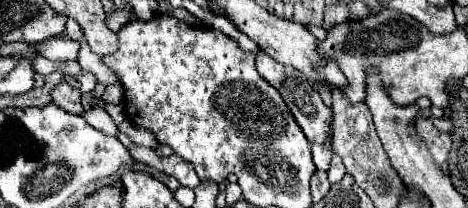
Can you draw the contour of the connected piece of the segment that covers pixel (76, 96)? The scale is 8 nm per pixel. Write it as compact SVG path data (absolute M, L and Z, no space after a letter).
M60 84L58 88L54 88L52 92L52 102L58 104L60 108L66 108L66 112L70 114L82 114L84 106L82 106L82 92L78 88L72 88L70 84Z

